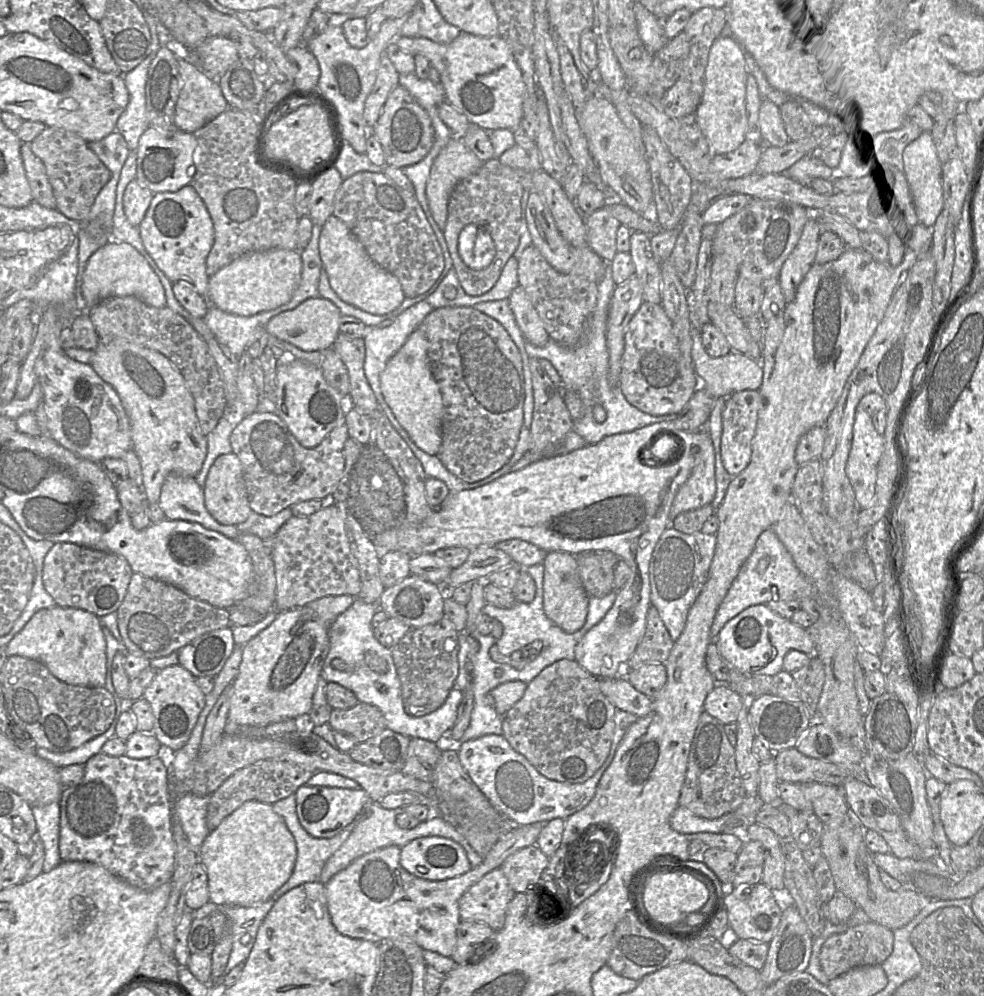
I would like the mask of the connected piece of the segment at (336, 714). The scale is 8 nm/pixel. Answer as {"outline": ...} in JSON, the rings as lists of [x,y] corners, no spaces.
{"outline":[[[358,702],[349,709],[330,709],[328,725],[353,735],[358,743],[364,742],[386,729],[382,712],[374,705]]]}

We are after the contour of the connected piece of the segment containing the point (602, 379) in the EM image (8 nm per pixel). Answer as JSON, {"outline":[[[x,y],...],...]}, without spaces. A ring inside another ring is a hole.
{"outline":[[[605,261],[604,276],[598,282],[597,303],[585,325],[583,345],[586,345],[586,358],[584,362],[574,363],[574,357],[567,357],[565,354],[557,351],[557,349],[553,349],[548,353],[540,347],[527,343],[527,341],[525,343],[525,349],[529,358],[539,360],[546,359],[550,361],[561,376],[564,386],[579,394],[583,402],[583,414],[579,419],[573,421],[573,431],[580,435],[587,445],[598,443],[603,438],[611,435],[632,432],[636,429],[662,421],[673,421],[679,414],[653,416],[642,412],[627,401],[619,384],[612,384],[609,380],[609,355],[606,345],[607,323],[610,302],[616,286],[617,284],[613,279],[611,262]],[[595,404],[602,405],[606,410],[607,418],[602,423],[596,422],[593,418],[592,410]]]}

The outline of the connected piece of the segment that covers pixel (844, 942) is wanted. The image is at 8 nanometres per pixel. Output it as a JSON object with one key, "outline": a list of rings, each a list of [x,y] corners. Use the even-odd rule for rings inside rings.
{"outline":[[[869,921],[847,929],[843,933],[828,937],[819,954],[820,965],[829,979],[833,979],[853,968],[882,965],[892,953],[894,946],[893,930],[874,921]]]}

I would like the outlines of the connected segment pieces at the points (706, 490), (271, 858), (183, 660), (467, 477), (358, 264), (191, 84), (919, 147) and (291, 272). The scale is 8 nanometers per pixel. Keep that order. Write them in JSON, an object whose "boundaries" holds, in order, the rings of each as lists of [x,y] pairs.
{"boundaries":[[[[700,429],[695,465],[687,481],[678,490],[671,509],[671,521],[679,514],[711,504],[716,493],[715,453],[706,429]]],[[[247,801],[209,833],[198,848],[208,875],[209,901],[218,906],[252,906],[266,902],[290,878],[296,842],[272,804]]],[[[228,626],[203,634],[181,648],[177,652],[178,662],[195,678],[215,677],[235,646],[231,626]]],[[[475,307],[433,309],[420,329],[428,340],[429,366],[443,400],[442,444],[437,457],[457,478],[473,483],[501,469],[512,457],[523,426],[525,382],[522,357],[506,329]]],[[[333,214],[322,226],[319,252],[331,288],[346,303],[370,314],[384,315],[399,307],[406,297],[399,280],[378,266],[347,225]]],[[[178,57],[181,79],[175,124],[180,131],[194,133],[228,109],[218,82],[200,67]]],[[[922,132],[919,138],[910,143],[903,152],[903,160],[918,223],[933,227],[943,209],[943,164],[938,158],[931,132]]],[[[273,249],[244,254],[209,277],[207,300],[224,312],[253,316],[288,303],[297,289],[302,273],[300,251]]]]}

